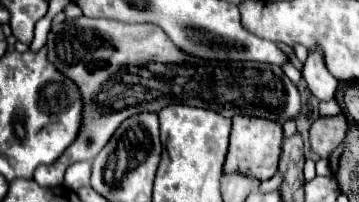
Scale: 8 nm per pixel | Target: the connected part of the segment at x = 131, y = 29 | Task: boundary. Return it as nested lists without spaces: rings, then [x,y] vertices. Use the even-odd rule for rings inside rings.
[[[74,18],[64,20],[62,24],[54,24],[48,34],[48,62],[62,72],[66,78],[70,78],[82,96],[82,126],[78,130],[76,140],[64,150],[64,154],[48,166],[40,166],[34,172],[34,180],[40,186],[60,186],[64,180],[64,172],[68,166],[80,160],[94,160],[96,154],[104,148],[104,144],[110,140],[110,136],[116,132],[116,128],[126,120],[128,116],[136,112],[160,112],[164,106],[170,104],[190,104],[198,108],[208,108],[214,112],[220,112],[226,118],[232,118],[238,114],[246,116],[260,116],[270,120],[284,122],[290,118],[296,118],[300,114],[302,102],[300,92],[292,84],[292,80],[280,70],[276,64],[260,64],[260,62],[220,62],[220,60],[200,60],[194,56],[188,56],[176,48],[172,48],[168,36],[160,32],[160,28],[152,24],[122,24],[116,20],[104,20],[104,18]]]

